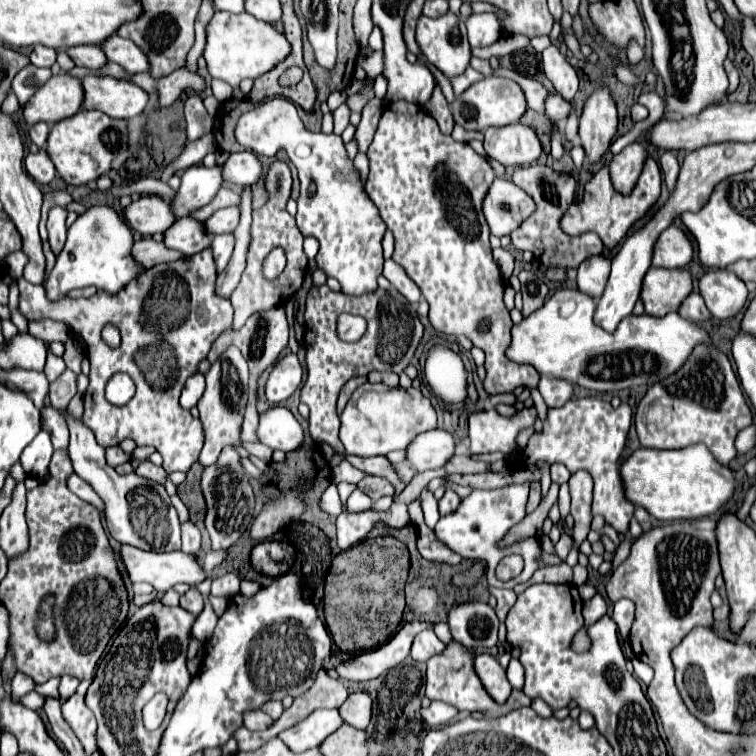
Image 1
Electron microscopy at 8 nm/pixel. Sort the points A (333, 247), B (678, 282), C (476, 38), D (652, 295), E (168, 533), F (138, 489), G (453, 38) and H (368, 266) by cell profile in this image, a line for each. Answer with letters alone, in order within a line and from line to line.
A H
B D
C
E F
G

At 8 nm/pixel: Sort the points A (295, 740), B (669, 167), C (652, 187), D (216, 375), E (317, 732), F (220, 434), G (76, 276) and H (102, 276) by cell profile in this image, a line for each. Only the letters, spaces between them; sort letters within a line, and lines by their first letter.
A E
B
C
D F
G H

